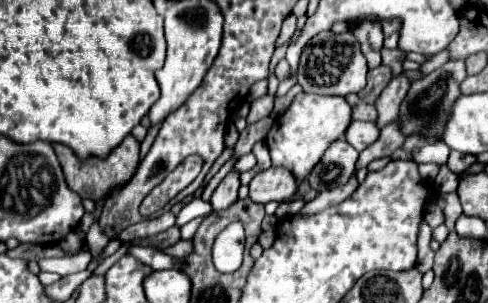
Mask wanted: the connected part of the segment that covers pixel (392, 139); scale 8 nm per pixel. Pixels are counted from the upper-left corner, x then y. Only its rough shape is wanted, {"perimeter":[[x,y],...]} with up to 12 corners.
{"perimeter":[[398,121],[360,153],[356,171],[380,157],[390,157],[404,143]]}

